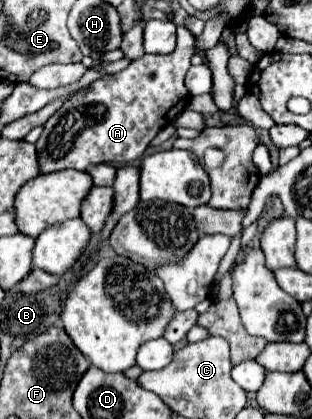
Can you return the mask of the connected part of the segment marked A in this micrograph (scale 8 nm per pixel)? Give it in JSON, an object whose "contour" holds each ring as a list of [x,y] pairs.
{"contour":[[[177,27],[177,47],[169,55],[143,55],[127,69],[113,77],[101,77],[91,83],[87,91],[77,93],[69,99],[55,115],[43,125],[43,133],[37,139],[37,155],[41,161],[41,171],[63,171],[79,169],[85,171],[97,163],[125,165],[143,155],[151,139],[159,129],[169,125],[173,117],[185,109],[189,93],[183,83],[193,57],[191,31],[187,27]]]}

